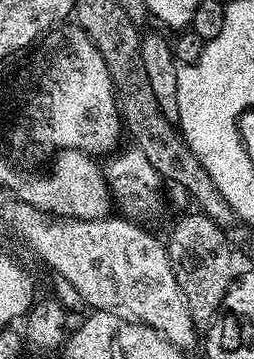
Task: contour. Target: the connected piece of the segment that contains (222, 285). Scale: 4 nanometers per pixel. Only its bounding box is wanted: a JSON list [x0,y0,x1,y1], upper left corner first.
[167,210,235,330]

